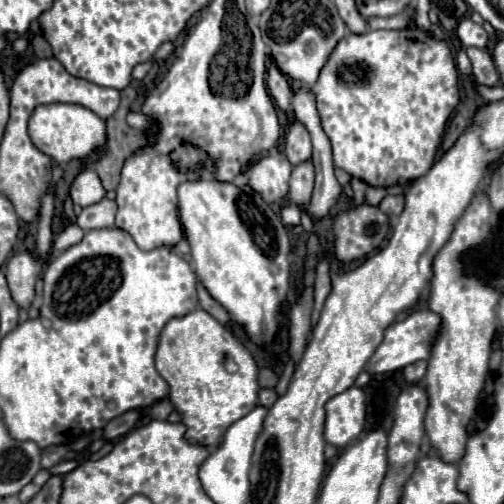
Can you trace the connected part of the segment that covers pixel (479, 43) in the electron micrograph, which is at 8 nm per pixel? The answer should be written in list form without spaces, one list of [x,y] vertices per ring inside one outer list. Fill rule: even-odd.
[[[463,18],[457,26],[457,36],[463,46],[475,46],[485,48],[489,42],[489,34],[483,30],[483,26],[475,24],[471,18]]]

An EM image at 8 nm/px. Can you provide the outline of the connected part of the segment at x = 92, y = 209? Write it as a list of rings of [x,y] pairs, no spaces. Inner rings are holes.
[[[103,198],[97,204],[91,204],[81,210],[77,216],[77,226],[83,230],[93,230],[93,228],[111,228],[115,224],[115,200]]]

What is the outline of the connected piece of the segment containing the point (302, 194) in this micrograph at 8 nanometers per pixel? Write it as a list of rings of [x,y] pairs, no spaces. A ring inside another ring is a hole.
[[[311,160],[293,166],[291,172],[291,182],[289,182],[289,200],[295,206],[303,206],[309,202],[311,192],[313,192],[313,182],[315,182],[315,170]]]

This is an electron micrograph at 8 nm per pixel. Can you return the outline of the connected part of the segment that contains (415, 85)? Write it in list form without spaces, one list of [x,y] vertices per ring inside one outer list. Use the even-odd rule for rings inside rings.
[[[417,26],[403,30],[367,30],[363,34],[347,34],[339,40],[311,92],[315,94],[321,128],[333,148],[335,166],[369,186],[389,188],[395,184],[405,186],[425,176],[433,166],[445,124],[459,104],[459,74],[447,42]]]

